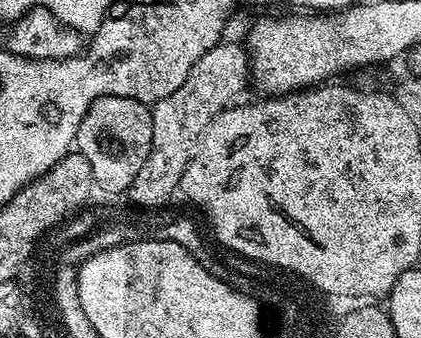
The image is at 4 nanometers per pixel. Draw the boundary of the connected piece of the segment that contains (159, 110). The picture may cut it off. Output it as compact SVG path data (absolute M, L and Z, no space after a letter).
M222 39L207 49L194 63L194 67L190 67L186 79L182 79L182 87L178 87L178 91L170 91L170 95L151 106L154 123L152 150L148 161L142 163L142 171L134 175L134 183L126 191L126 197L134 204L160 205L172 192L177 192L180 176L208 124L222 110L229 108L244 88L249 88L250 62L247 48L241 42L239 45L236 41L228 40Z

